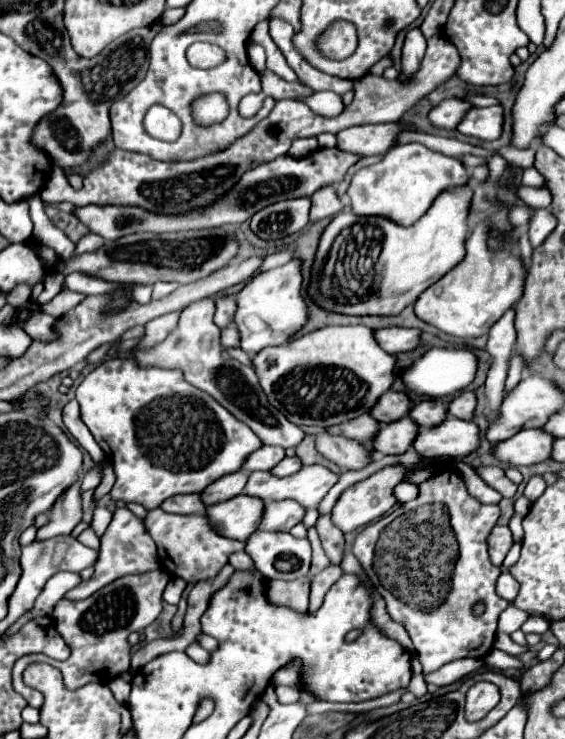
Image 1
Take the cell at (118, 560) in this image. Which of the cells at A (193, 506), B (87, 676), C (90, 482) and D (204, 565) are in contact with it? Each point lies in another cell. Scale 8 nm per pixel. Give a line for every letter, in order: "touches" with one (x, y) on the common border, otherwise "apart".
A: apart
B: touches (109, 584)
C: apart
D: touches (154, 542)

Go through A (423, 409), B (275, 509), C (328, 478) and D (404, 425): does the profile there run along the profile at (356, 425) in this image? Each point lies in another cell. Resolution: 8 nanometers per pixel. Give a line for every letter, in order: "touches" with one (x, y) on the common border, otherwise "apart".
A: apart
B: apart
C: apart
D: touches (373, 437)

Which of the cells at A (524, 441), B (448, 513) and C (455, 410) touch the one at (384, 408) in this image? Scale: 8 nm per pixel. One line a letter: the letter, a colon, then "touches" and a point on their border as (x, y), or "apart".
A: apart
B: apart
C: apart

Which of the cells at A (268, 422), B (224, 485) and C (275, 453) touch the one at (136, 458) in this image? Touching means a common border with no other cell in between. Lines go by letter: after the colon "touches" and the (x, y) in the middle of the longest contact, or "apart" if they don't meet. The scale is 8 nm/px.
A: touches (204, 392)
B: touches (217, 478)
C: touches (249, 453)

